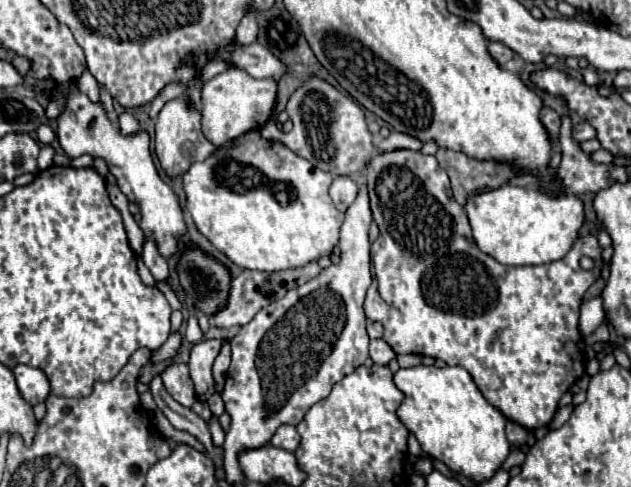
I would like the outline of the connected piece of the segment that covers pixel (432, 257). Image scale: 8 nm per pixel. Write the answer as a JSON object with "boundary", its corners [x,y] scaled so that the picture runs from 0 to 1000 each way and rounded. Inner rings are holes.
{"boundary":[[[626,308],[626,312],[597,316],[585,329],[578,357],[582,357],[582,390],[585,390],[585,407],[588,407],[588,435],[591,435],[594,456],[601,460],[601,489],[588,501],[588,554],[591,554],[591,567],[597,575],[597,595],[588,595],[578,612],[582,653],[607,665],[607,674],[610,674],[607,698],[626,719],[626,727],[667,727],[667,731],[683,731],[683,735],[702,739],[708,752],[734,752],[746,768],[746,776],[753,780],[753,789],[762,801],[762,809],[769,813],[769,821],[778,834],[784,834],[791,846],[797,846],[807,862],[826,871],[835,883],[867,875],[873,867],[876,850],[886,838],[889,813],[905,797],[905,789],[911,780],[918,780],[927,768],[927,752],[930,752],[927,747],[930,743],[927,698],[924,698],[914,669],[918,669],[918,628],[924,620],[924,604],[930,600],[930,591],[952,563],[952,505],[949,505],[946,485],[933,480],[927,489],[914,489],[908,509],[899,517],[899,526],[892,526],[889,534],[870,538],[870,542],[857,542],[857,546],[797,546],[784,530],[772,526],[769,517],[762,517],[756,509],[756,501],[746,485],[746,464],[743,464],[737,427],[718,411],[708,353],[696,345],[689,320],[674,320],[674,316],[655,312],[655,308]],[[921,526],[940,530],[943,550],[940,554],[924,554],[918,546]]]}

